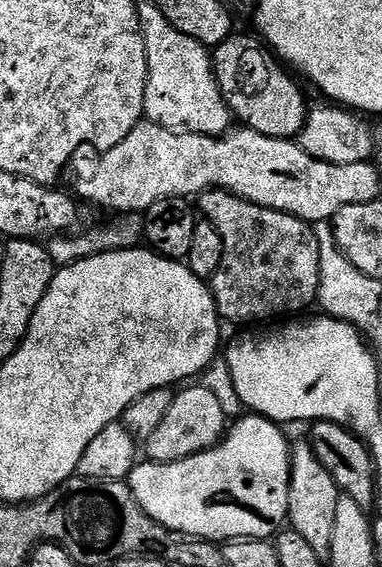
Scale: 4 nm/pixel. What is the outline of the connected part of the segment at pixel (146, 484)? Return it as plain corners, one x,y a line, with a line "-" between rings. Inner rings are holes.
243,415
229,426
228,432
217,445
203,453
167,465
135,464
128,484
142,510
172,533
187,539
215,543
265,541
273,538
287,524
290,515
291,456
291,442
286,442
280,426
273,425
266,417

